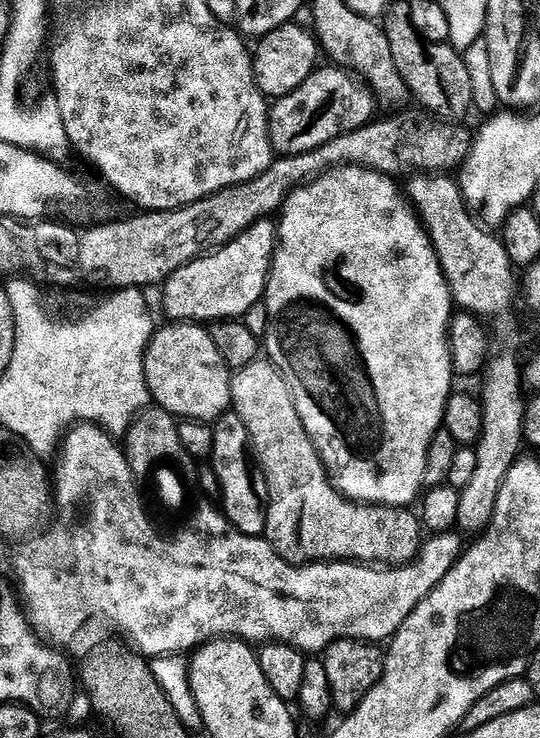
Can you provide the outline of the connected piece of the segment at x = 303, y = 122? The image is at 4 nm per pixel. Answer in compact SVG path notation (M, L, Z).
M321 67L306 83L298 86L298 90L275 101L274 120L278 125L278 140L288 147L287 155L297 156L318 150L347 132L354 132L371 124L377 115L378 96L371 83L343 67L331 67Z

